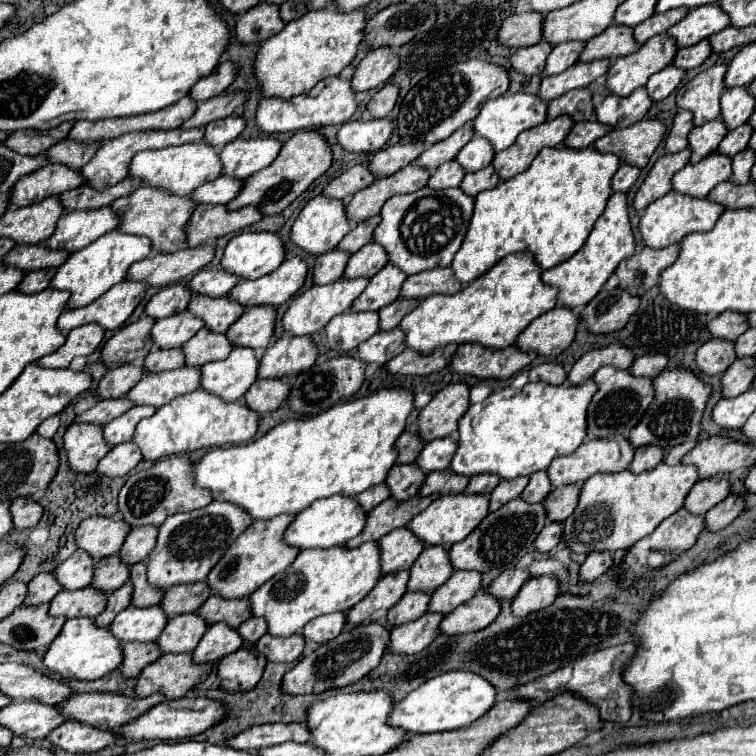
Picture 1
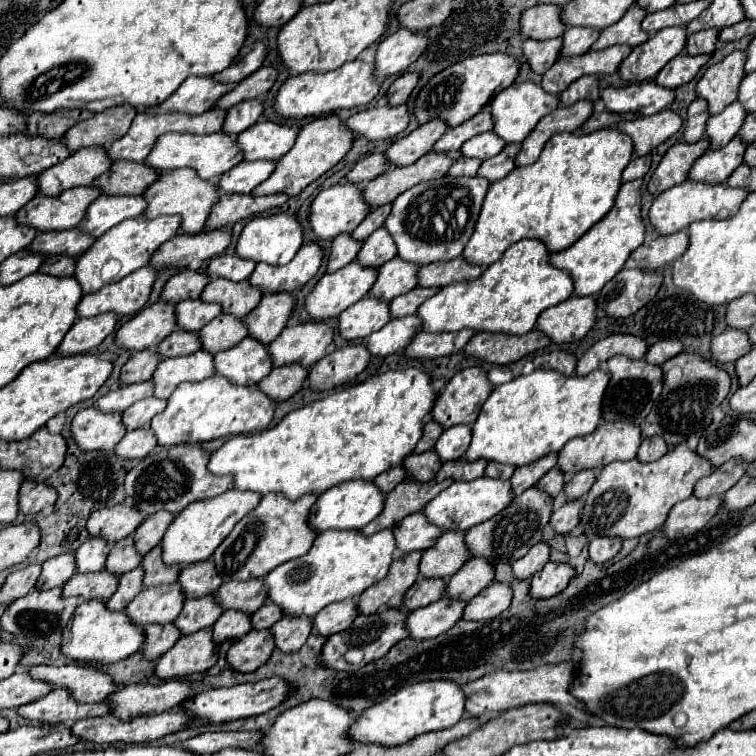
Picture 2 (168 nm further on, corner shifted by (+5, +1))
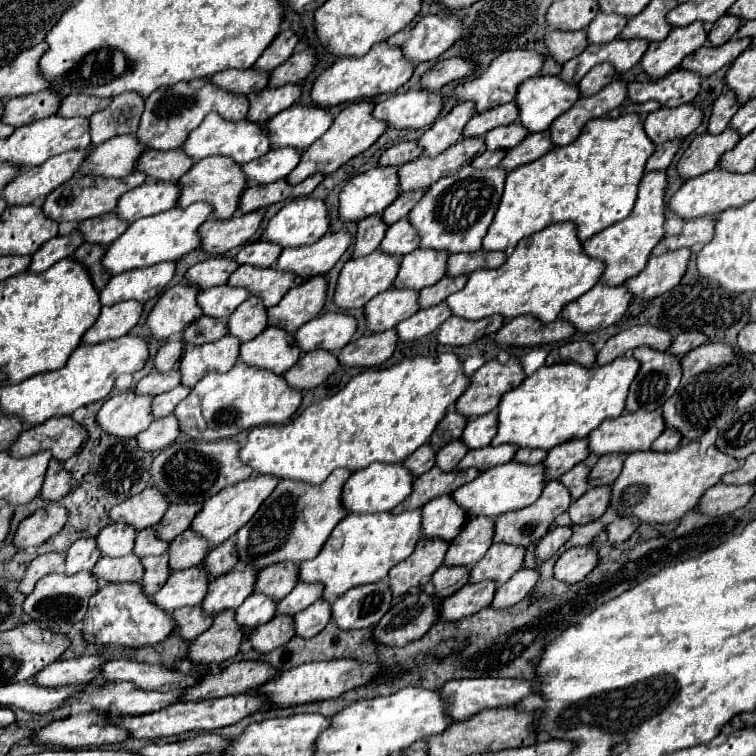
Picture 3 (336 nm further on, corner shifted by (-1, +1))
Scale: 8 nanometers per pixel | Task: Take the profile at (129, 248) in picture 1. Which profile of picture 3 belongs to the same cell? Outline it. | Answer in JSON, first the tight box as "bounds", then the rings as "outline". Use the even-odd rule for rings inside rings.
{"bounds":[102,203,212,275],"outline":[[[194,203],[192,207],[174,207],[158,215],[150,215],[144,219],[134,221],[124,235],[120,235],[106,251],[102,265],[110,271],[110,275],[118,275],[130,269],[140,269],[140,267],[150,267],[162,261],[176,261],[182,255],[190,253],[192,249],[200,247],[200,235],[198,229],[200,225],[208,219],[212,213],[210,203]]]}

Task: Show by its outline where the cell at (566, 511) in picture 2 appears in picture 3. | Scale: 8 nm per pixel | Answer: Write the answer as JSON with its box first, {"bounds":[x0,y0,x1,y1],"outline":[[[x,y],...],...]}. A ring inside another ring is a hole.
{"bounds":[568,487,608,525],"outline":[[[592,487],[568,509],[572,525],[584,525],[600,519],[608,509],[608,487]]]}

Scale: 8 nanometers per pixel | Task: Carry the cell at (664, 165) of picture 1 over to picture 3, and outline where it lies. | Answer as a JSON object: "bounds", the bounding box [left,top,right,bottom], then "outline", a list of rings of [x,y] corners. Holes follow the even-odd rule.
{"bounds":[678,127,740,179],"outline":[[[728,127],[720,135],[710,135],[710,133],[698,135],[690,143],[690,147],[686,149],[686,153],[682,155],[682,159],[678,163],[680,177],[690,179],[690,177],[696,177],[696,175],[716,169],[720,163],[720,157],[726,151],[734,149],[738,145],[738,141],[740,141],[740,135],[732,127]]]}

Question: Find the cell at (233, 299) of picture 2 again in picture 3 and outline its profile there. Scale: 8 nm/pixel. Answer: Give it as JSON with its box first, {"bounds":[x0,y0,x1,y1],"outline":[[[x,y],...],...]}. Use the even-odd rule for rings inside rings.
{"bounds":[230,265,296,307],"outline":[[[240,265],[230,277],[230,285],[248,287],[250,295],[260,297],[266,307],[274,307],[294,285],[294,281],[296,275],[290,271],[276,271],[274,267],[262,269],[252,265]]]}

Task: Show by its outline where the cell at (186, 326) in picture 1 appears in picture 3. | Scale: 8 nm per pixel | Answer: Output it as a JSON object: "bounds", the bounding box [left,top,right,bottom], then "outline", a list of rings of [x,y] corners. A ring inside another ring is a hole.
{"bounds":[198,283,250,319],"outline":[[[224,283],[224,285],[202,289],[200,295],[198,295],[198,305],[202,307],[204,315],[218,317],[218,319],[228,319],[234,313],[234,309],[242,301],[248,299],[248,295],[250,295],[248,289],[232,287],[232,285]]]}

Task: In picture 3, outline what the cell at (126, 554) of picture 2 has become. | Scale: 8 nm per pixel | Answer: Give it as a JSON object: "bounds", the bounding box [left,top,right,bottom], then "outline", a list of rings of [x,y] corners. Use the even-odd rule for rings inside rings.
{"bounds":[134,527,168,557],"outline":[[[148,527],[138,531],[136,535],[136,545],[134,545],[134,555],[148,557],[148,555],[162,555],[168,551],[168,543],[156,537],[156,527]]]}

